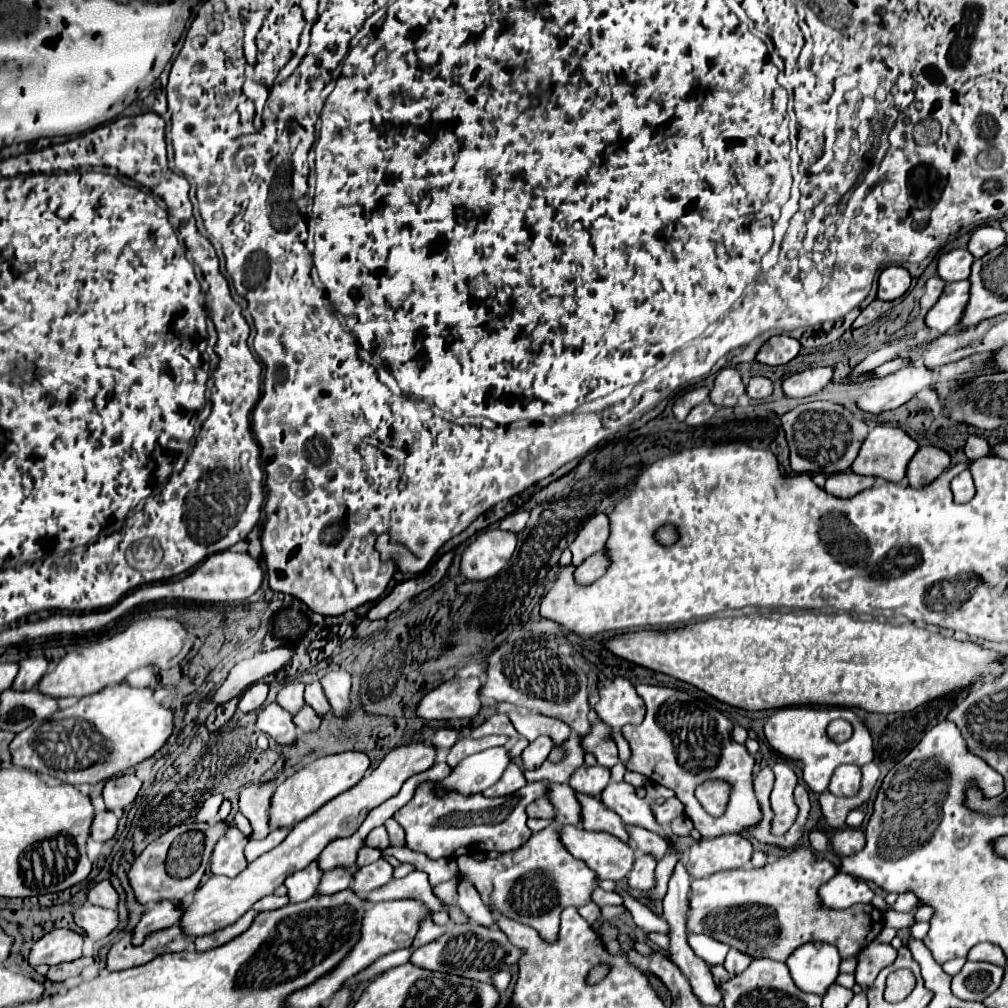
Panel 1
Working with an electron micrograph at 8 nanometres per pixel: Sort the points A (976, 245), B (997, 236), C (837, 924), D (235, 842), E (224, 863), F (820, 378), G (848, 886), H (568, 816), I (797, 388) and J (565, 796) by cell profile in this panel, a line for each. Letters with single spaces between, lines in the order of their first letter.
A B
C
D E
F I
G
H J

